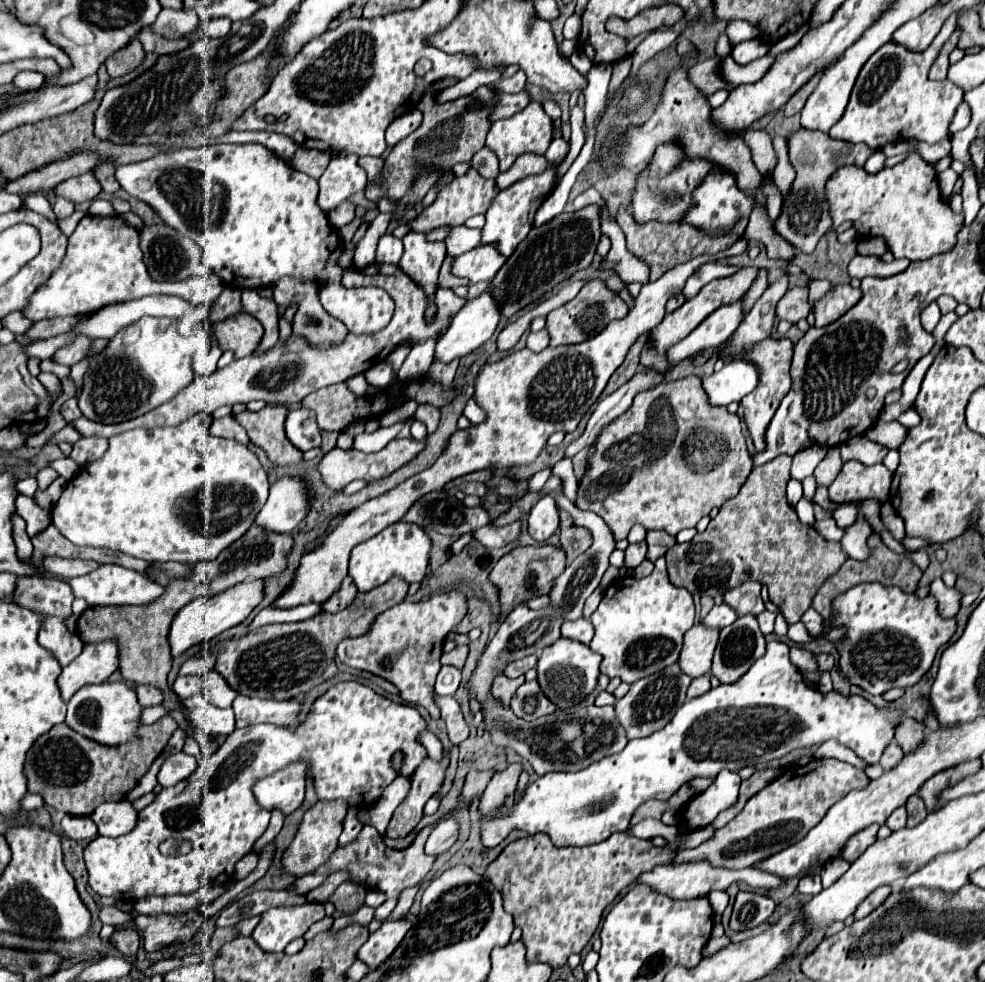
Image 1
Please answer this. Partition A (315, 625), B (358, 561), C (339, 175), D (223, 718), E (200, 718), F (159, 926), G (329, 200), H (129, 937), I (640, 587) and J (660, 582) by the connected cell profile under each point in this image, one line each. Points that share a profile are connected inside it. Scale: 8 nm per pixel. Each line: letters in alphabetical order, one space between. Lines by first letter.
A
B
C G
D E
F
H
I J

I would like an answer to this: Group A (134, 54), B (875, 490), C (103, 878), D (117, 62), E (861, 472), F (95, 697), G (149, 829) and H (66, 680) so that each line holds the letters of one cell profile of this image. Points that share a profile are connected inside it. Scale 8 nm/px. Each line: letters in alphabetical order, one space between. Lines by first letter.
A D
B E
C G
F
H

